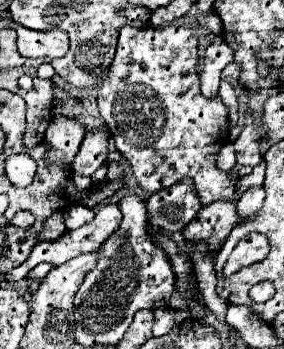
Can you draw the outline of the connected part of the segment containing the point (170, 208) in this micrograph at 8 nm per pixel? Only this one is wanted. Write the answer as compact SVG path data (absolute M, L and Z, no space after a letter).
M182 180L182 184L174 184L174 188L166 188L150 196L148 218L152 228L164 234L174 234L180 232L200 208L202 202L194 192L194 184L190 184L190 180Z

